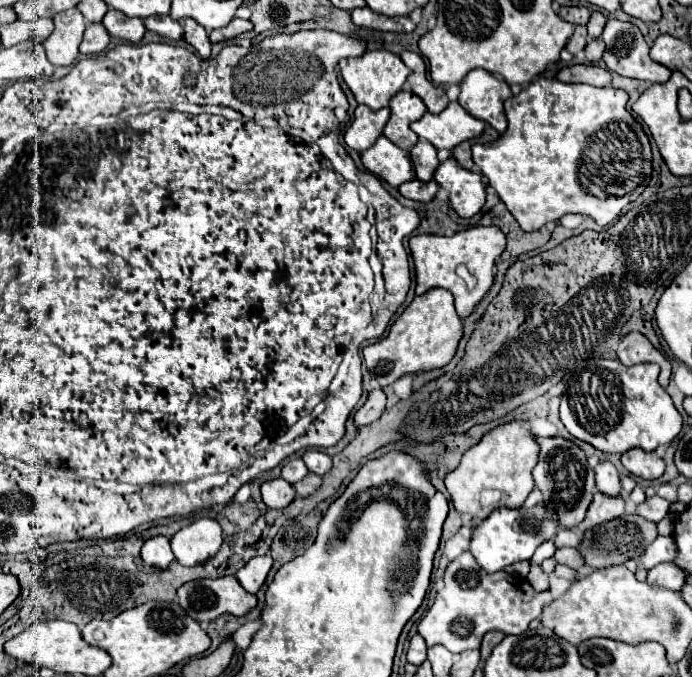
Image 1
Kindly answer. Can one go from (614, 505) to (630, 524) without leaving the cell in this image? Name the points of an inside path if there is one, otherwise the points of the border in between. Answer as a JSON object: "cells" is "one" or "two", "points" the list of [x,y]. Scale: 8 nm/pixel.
{"cells":"two","points":[[583,535],[586,532],[589,532],[591,529],[597,528],[599,525],[605,524],[607,521],[614,521],[618,518],[624,517],[628,512]]}

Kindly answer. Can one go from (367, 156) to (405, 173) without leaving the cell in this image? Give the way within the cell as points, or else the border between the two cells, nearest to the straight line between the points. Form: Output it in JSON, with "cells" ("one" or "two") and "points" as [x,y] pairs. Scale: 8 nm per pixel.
{"cells":"one","points":[[373,153],[395,171]]}

